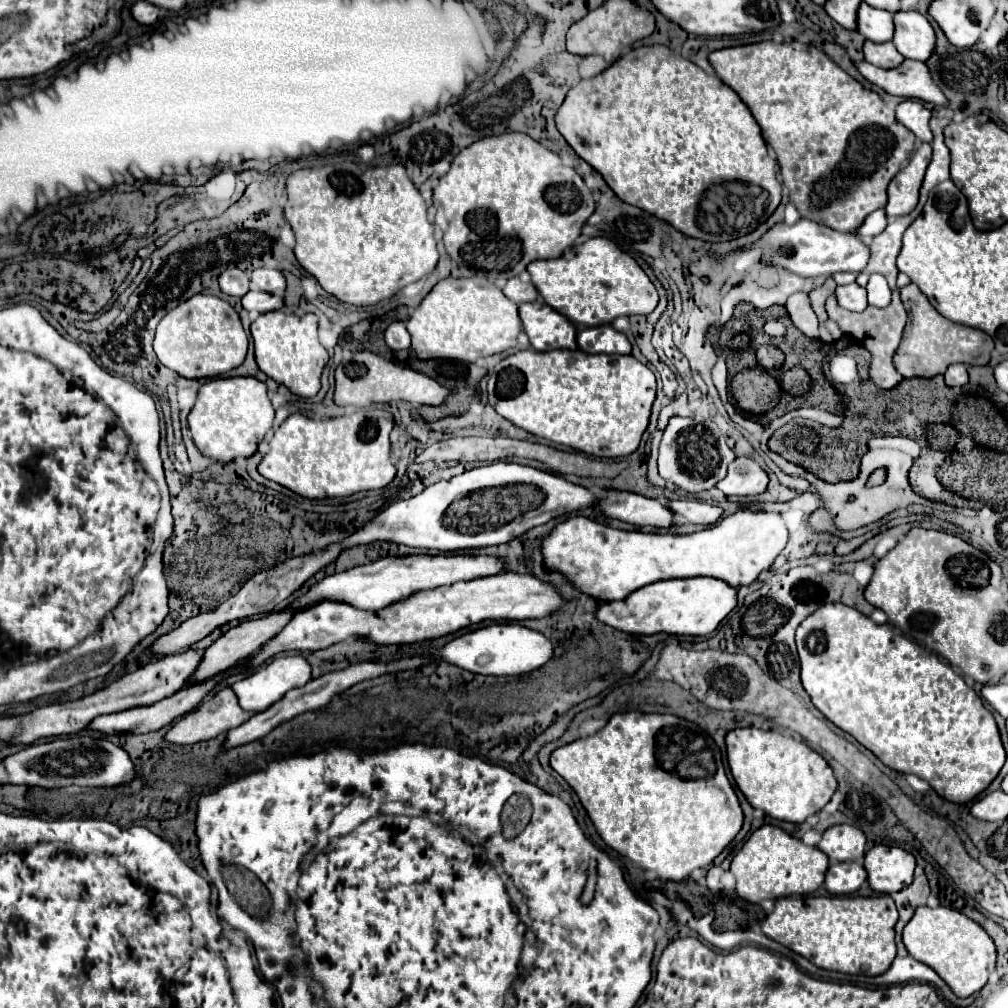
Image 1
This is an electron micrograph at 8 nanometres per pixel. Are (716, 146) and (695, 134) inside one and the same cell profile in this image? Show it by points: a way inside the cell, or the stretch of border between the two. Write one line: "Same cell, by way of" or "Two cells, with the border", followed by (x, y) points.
Same cell, by way of (715, 149), (707, 153)

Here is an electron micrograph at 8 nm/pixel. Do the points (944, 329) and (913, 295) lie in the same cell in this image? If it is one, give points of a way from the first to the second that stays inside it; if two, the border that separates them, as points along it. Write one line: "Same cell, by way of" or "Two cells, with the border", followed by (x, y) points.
Same cell, by way of (922, 317)

